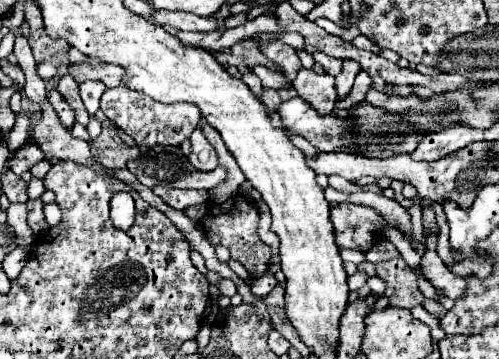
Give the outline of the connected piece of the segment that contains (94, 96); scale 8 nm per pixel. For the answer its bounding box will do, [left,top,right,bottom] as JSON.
[80,83,106,115]

